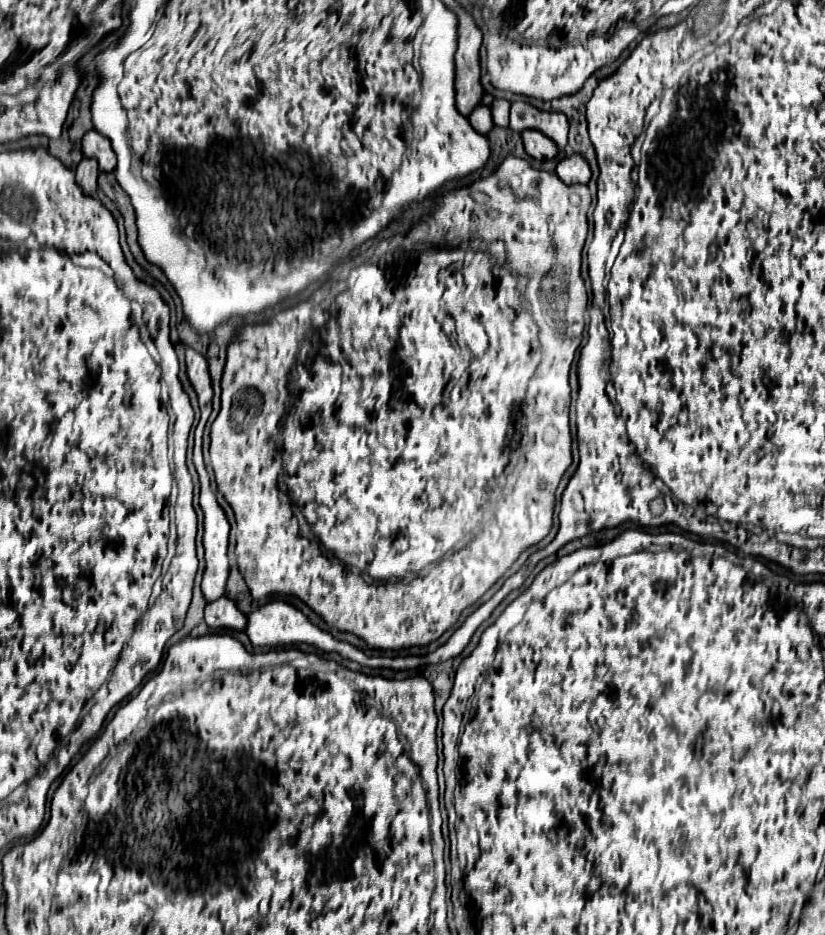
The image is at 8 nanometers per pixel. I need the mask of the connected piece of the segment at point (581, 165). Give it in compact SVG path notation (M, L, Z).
M572 155L566 157L558 163L556 167L556 175L566 183L566 185L586 185L590 181L590 167L586 163L586 159L582 155Z

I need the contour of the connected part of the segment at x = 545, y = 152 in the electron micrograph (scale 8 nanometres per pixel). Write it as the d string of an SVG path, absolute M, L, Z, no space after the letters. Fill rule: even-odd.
M524 131L522 141L524 141L524 151L538 161L554 159L558 153L558 147L554 145L554 141L550 141L548 137L542 137L542 133L538 131Z

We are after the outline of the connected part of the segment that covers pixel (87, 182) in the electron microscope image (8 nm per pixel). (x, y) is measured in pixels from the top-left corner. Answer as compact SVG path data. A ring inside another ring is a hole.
M82 159L78 169L76 169L76 183L82 187L82 191L90 197L96 195L98 191L98 163L94 159Z

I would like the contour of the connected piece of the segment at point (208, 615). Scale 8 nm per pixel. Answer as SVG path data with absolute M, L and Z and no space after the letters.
M220 597L212 603L208 603L204 609L204 621L212 629L228 627L234 631L244 631L244 627L246 627L246 615L228 597Z

